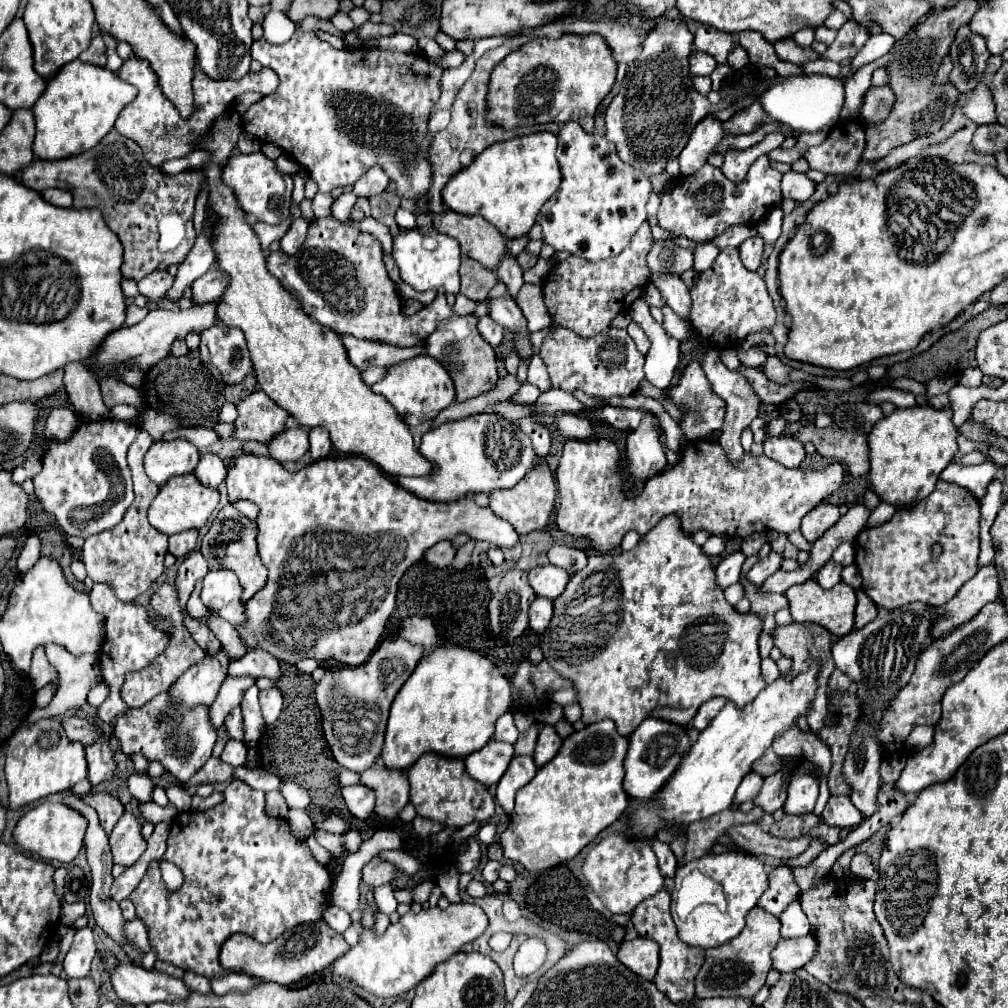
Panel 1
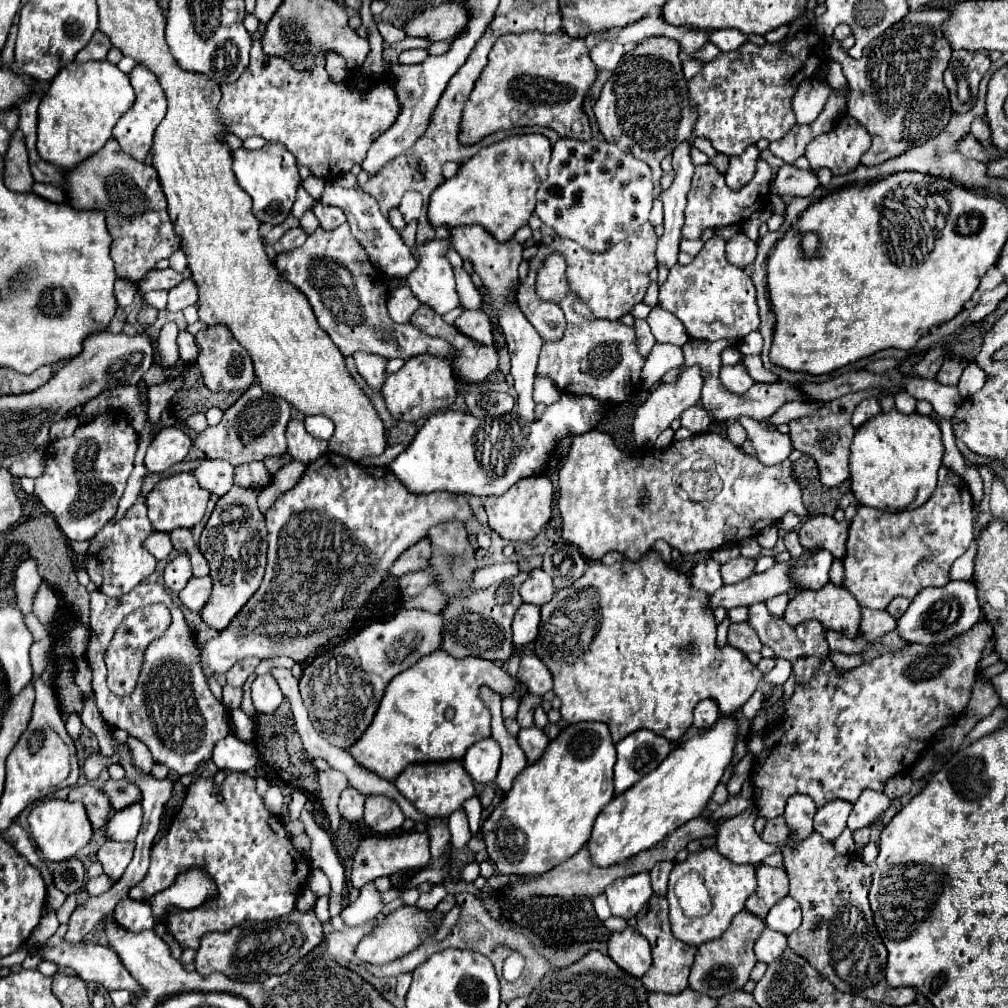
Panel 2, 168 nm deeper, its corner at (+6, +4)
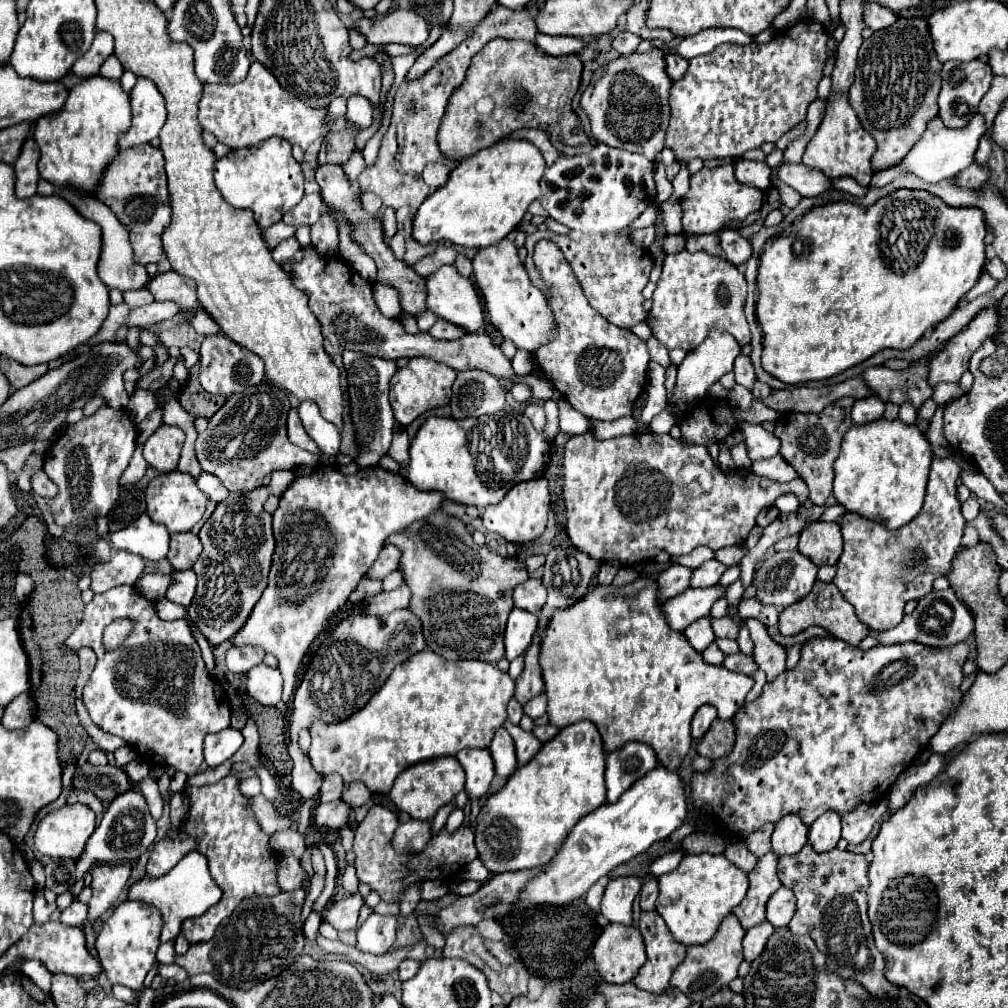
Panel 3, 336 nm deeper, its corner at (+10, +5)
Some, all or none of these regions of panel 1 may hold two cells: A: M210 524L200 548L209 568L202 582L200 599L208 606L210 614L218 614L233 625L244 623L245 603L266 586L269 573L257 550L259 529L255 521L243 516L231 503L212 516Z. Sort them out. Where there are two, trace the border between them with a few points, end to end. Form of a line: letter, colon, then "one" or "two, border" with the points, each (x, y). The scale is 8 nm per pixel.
A: two, border (209, 570), (223, 568), (230, 570), (239, 583), (240, 600), (244, 603)

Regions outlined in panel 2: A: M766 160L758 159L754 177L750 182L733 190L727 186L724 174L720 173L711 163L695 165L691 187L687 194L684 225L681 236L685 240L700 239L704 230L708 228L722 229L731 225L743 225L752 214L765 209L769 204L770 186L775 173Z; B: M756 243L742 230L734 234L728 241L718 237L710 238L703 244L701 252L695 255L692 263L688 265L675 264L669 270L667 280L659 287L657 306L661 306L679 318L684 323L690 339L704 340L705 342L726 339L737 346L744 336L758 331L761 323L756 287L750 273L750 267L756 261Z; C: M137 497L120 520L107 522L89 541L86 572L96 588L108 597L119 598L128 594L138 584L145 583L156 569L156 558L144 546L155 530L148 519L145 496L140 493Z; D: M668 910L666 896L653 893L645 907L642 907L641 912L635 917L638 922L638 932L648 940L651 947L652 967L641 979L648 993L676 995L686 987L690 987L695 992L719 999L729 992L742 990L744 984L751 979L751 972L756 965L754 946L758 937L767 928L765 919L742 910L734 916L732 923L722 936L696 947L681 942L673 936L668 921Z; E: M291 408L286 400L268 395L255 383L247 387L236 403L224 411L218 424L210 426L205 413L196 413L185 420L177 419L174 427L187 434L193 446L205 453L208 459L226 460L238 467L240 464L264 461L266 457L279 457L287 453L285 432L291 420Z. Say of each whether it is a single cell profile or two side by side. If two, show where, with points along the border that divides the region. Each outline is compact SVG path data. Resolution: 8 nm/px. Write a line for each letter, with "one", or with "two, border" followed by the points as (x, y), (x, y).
A: one
B: two, border (727, 241), (725, 243), (726, 258), (731, 263), (749, 270)
C: one
D: two, border (697, 947), (688, 975), (689, 986)
E: two, border (184, 420), (187, 425), (199, 432), (209, 425)

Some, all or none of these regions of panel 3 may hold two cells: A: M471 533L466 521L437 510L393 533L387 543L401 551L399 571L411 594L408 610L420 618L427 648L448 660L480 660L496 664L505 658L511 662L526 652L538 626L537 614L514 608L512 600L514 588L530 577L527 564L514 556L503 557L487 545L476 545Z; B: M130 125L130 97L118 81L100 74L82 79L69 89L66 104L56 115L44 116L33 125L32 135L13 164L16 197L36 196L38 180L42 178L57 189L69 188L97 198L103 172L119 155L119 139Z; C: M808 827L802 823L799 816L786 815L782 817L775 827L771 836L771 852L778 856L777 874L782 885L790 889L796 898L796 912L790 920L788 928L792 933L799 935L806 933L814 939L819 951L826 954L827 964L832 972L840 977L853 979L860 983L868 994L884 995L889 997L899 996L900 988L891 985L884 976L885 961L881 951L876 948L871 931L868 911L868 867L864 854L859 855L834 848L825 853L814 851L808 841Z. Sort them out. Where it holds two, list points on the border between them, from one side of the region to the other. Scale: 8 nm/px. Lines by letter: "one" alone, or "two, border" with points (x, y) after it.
A: two, border (513, 607), (507, 616), (503, 628), (505, 657)
B: two, border (32, 135), (40, 153), (37, 168), (41, 177)
C: two, border (807, 844), (795, 854), (782, 854), (778, 856)

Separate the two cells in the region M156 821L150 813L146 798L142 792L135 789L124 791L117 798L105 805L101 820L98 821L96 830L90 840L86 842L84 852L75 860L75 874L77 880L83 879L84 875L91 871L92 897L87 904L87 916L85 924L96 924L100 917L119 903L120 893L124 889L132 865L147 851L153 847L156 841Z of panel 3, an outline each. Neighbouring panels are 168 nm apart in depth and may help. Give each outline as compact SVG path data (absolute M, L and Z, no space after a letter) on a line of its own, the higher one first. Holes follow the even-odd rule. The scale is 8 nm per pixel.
M131 788L109 801L109 804L105 805L96 830L90 836L90 840L86 842L84 852L75 860L77 880L83 879L82 877L97 865L134 865L153 847L157 836L156 825L141 791Z
M97 865L91 870L92 897L87 904L85 924L96 924L100 917L119 903L120 893L124 889L132 865Z

